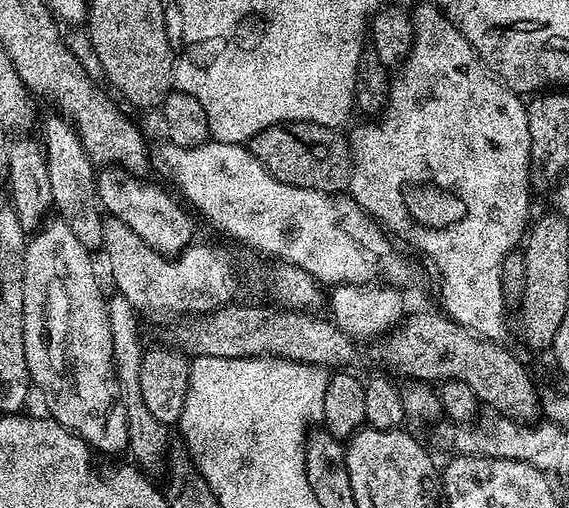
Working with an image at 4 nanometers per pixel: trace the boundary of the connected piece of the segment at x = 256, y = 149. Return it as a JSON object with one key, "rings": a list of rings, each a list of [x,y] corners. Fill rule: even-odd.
{"rings":[[[294,120],[291,124],[272,124],[248,141],[247,147],[255,158],[259,158],[259,162],[263,162],[265,169],[284,184],[337,194],[348,189],[353,170],[351,144],[341,134],[336,128]]]}

